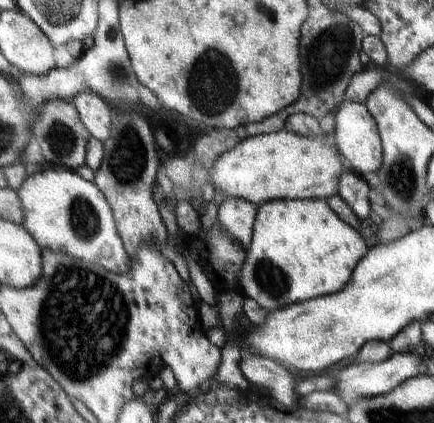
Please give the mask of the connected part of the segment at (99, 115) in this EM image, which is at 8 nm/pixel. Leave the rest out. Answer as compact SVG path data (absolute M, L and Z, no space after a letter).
M85 92L75 96L71 103L76 107L81 123L90 135L104 143L110 134L113 107L98 95Z

